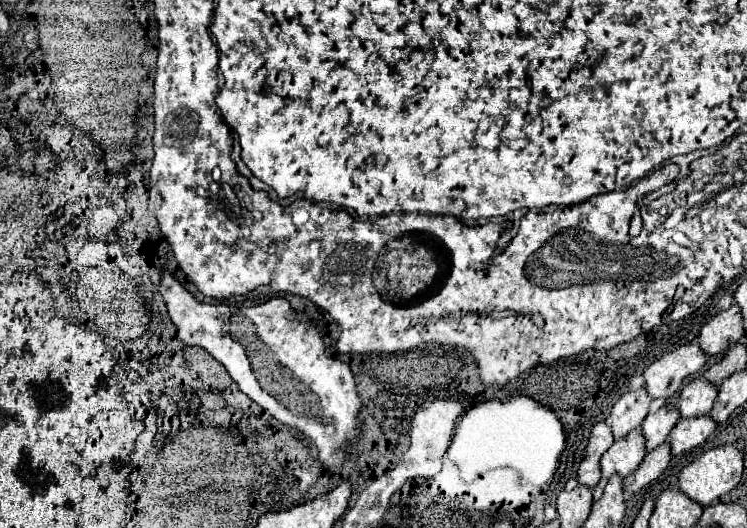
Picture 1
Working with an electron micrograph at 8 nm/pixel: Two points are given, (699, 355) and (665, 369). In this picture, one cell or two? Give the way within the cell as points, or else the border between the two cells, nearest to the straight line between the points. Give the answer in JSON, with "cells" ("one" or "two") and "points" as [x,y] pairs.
{"cells":"one","points":[[683,358]]}

